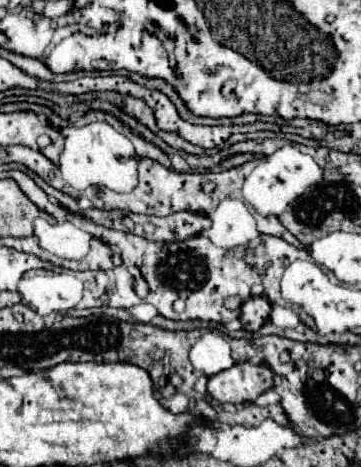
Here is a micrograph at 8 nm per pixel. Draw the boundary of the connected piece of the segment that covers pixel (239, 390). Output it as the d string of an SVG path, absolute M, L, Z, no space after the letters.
M248 361L234 363L230 369L224 369L208 379L208 393L220 405L224 403L252 403L260 393L272 387L272 369L268 365L252 365Z

